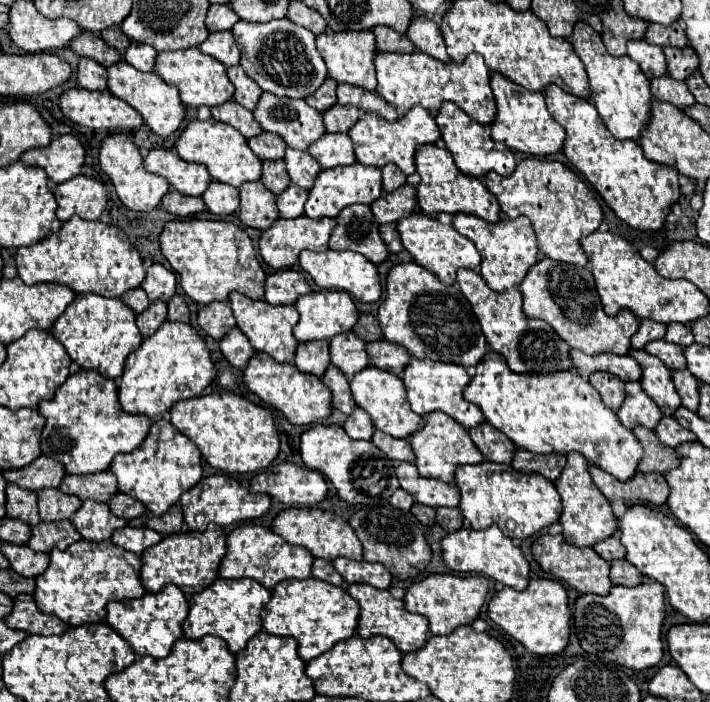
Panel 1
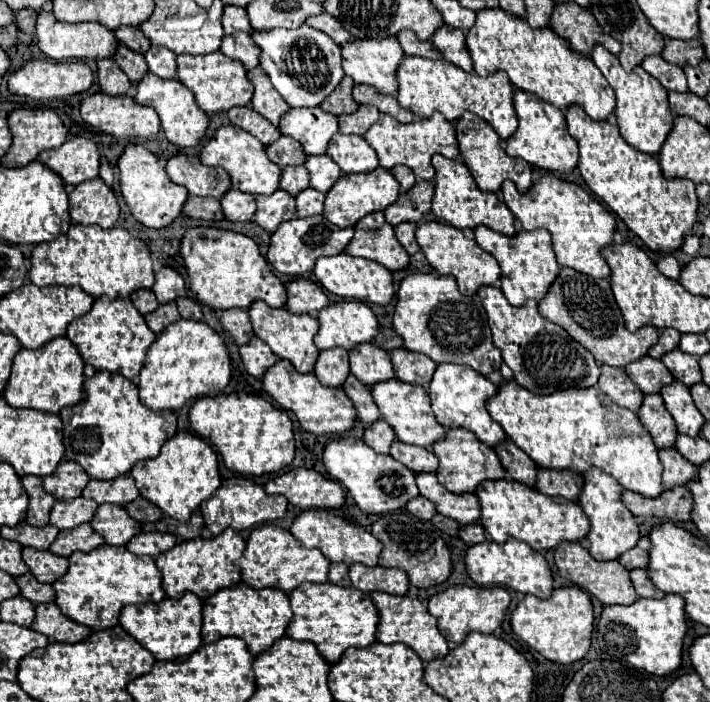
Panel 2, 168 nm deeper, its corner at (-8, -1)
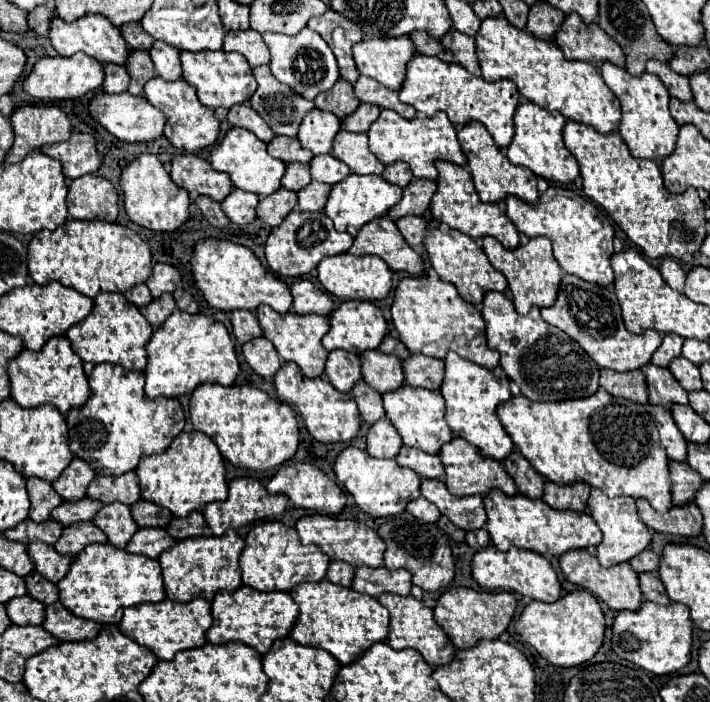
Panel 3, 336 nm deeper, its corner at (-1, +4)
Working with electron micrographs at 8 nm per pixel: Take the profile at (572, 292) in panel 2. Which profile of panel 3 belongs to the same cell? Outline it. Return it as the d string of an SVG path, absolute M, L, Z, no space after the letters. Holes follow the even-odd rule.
M564 273L560 281L554 305L540 309L540 315L546 323L562 329L566 335L578 341L580 347L594 359L594 363L600 369L614 369L614 371L640 369L642 365L650 363L654 349L658 349L658 345L662 343L662 335L658 335L654 329L646 329L640 335L634 335L624 329L620 305L612 285L602 287L596 283L582 281L576 275L568 273Z

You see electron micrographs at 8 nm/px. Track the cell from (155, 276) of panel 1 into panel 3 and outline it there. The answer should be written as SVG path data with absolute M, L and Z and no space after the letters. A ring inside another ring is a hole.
M156 263L154 273L146 281L146 285L152 291L152 297L160 297L164 293L174 293L178 287L182 287L182 279L176 267L166 265L166 263Z

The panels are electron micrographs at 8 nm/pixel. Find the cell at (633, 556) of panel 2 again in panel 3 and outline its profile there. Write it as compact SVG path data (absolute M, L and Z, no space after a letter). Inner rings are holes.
M644 549L636 557L632 557L628 563L636 573L644 573L644 571L656 571L658 569L658 561L660 561L660 557L654 551Z

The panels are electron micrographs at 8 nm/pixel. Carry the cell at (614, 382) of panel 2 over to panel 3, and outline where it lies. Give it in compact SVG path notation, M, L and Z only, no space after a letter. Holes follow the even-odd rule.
M602 369L600 371L600 387L616 397L624 397L634 403L648 403L646 385L644 385L644 377L640 371L618 373L612 369Z

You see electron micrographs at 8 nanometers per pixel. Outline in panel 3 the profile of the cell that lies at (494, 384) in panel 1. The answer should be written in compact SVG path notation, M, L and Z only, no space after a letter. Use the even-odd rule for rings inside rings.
M598 389L590 397L566 401L528 401L522 395L498 405L496 415L530 465L554 483L586 481L606 495L644 497L658 513L672 505L668 457L644 405Z

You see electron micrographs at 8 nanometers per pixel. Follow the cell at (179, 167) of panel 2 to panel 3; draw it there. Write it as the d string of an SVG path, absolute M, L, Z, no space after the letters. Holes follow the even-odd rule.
M192 153L176 155L172 159L170 177L176 185L184 187L186 191L208 195L216 201L222 201L232 187L232 181L226 173L212 169L206 159Z

